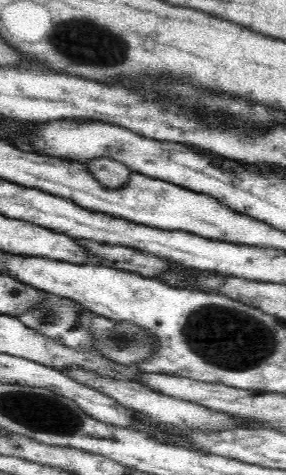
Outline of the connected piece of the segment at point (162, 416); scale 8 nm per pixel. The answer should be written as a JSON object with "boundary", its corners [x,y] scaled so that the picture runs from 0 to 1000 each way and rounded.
{"boundary":[[[280,775],[231,779],[224,783],[238,794],[262,798],[273,806],[311,811],[322,819],[339,819],[350,827],[364,827],[364,832],[378,832],[378,836],[395,836],[420,853],[486,872],[503,872],[524,886],[542,888],[545,895],[608,897],[608,901],[629,903],[633,907],[678,907],[713,914],[878,901],[867,893],[839,893],[832,880],[797,869],[727,861],[720,855],[692,853],[668,844],[636,844],[612,836],[542,825],[476,804],[392,800],[392,796],[336,792],[336,787],[322,787],[322,783],[294,783],[294,779],[280,779]]]}

